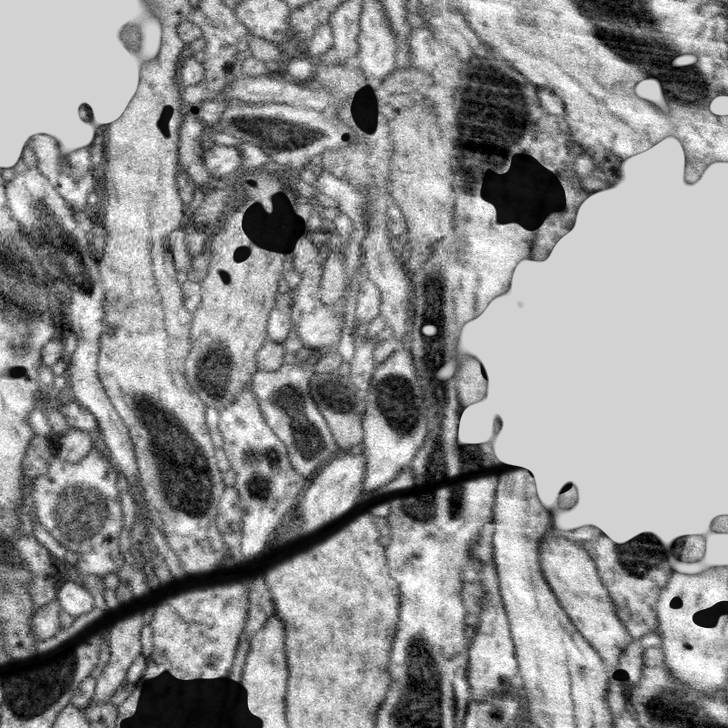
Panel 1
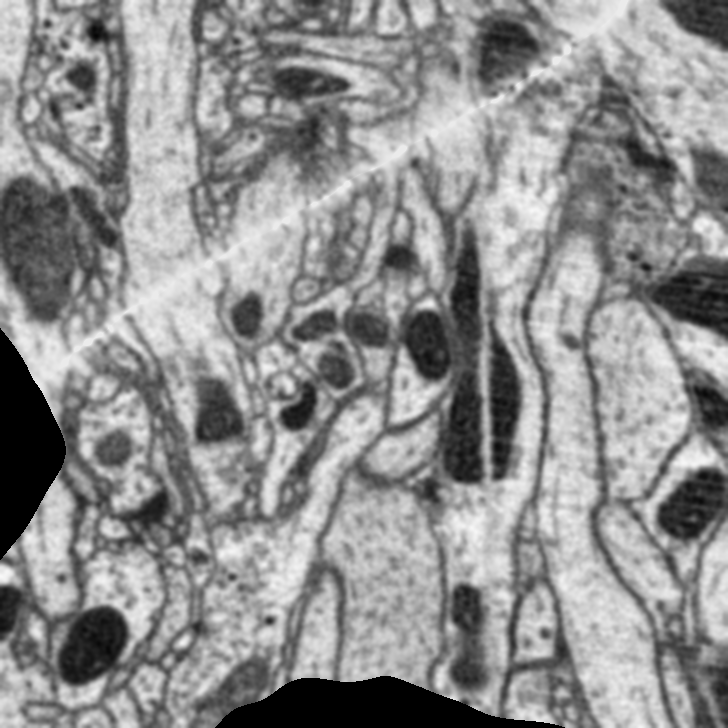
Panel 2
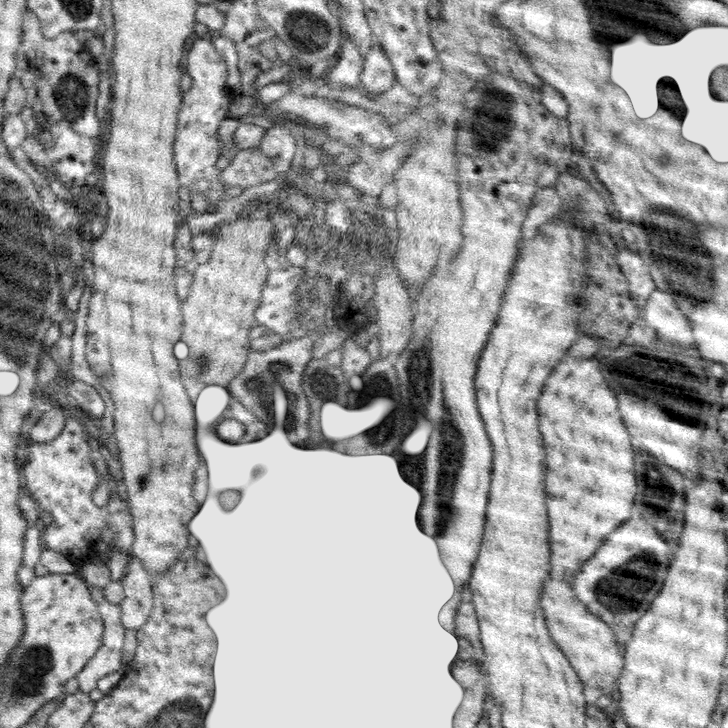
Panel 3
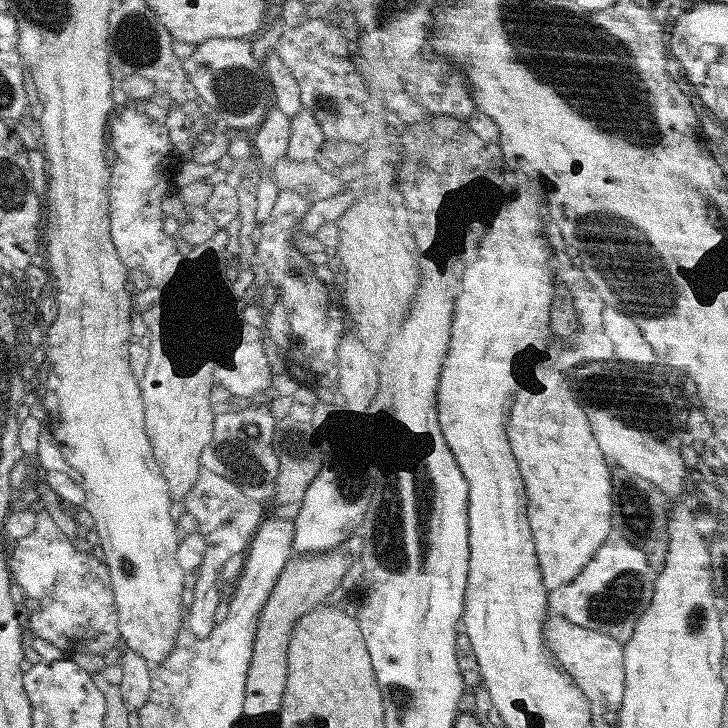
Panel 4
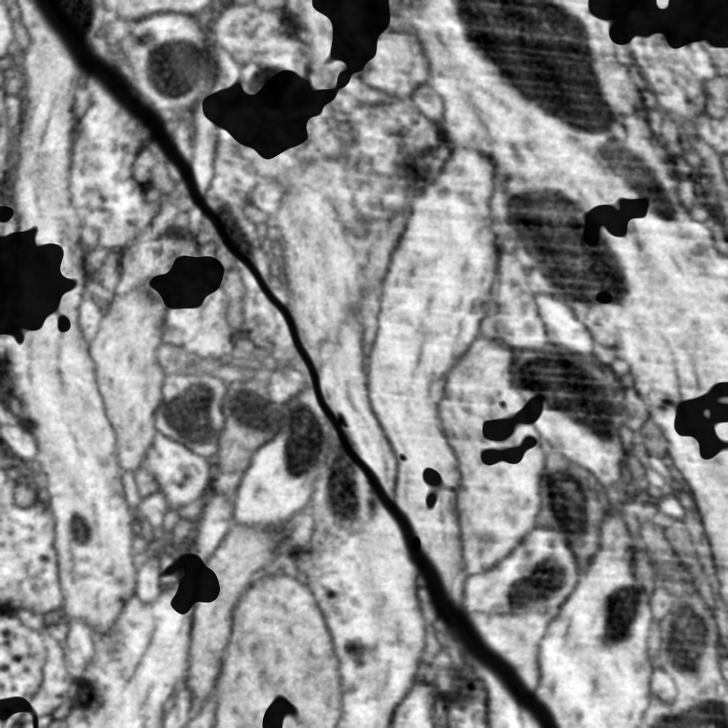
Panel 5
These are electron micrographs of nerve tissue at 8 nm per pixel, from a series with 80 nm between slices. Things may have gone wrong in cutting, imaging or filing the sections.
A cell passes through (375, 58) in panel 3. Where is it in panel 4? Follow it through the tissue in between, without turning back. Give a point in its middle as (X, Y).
(306, 140)

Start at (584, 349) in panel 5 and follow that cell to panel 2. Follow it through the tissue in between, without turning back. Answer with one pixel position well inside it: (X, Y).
(714, 235)

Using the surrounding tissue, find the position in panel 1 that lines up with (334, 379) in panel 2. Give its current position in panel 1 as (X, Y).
(302, 451)

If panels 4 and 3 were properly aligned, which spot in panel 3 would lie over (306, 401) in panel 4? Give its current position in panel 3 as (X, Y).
(344, 350)

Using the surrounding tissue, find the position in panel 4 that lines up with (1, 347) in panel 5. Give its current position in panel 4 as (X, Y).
(52, 394)

